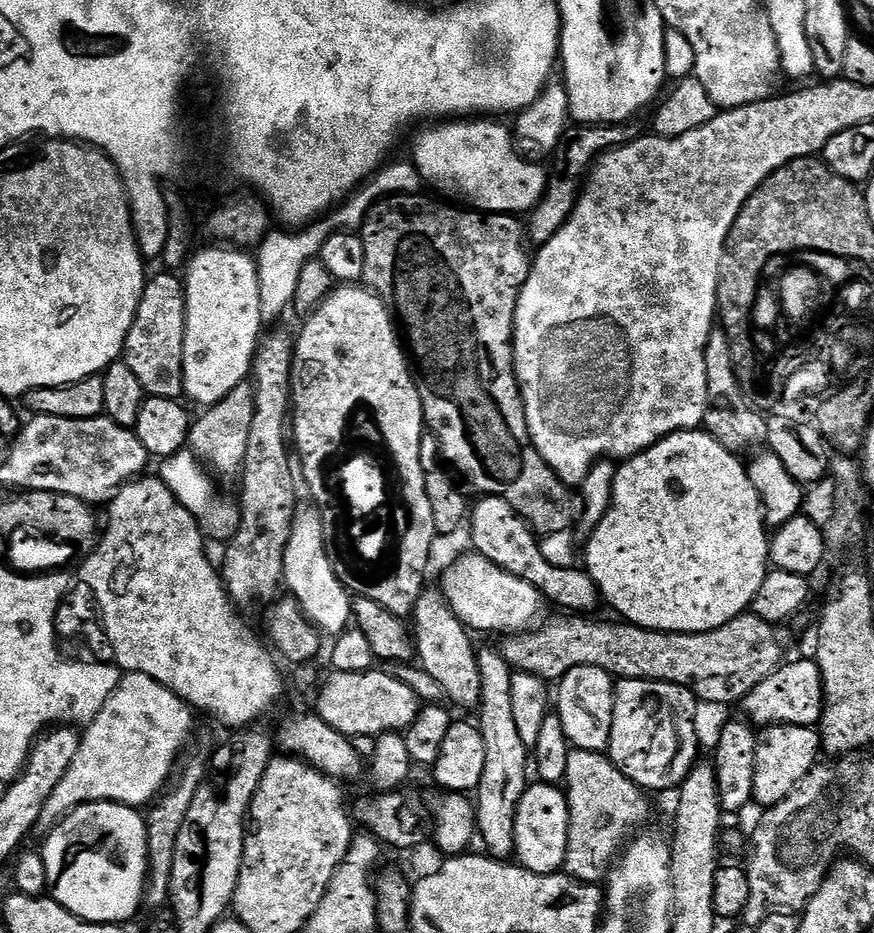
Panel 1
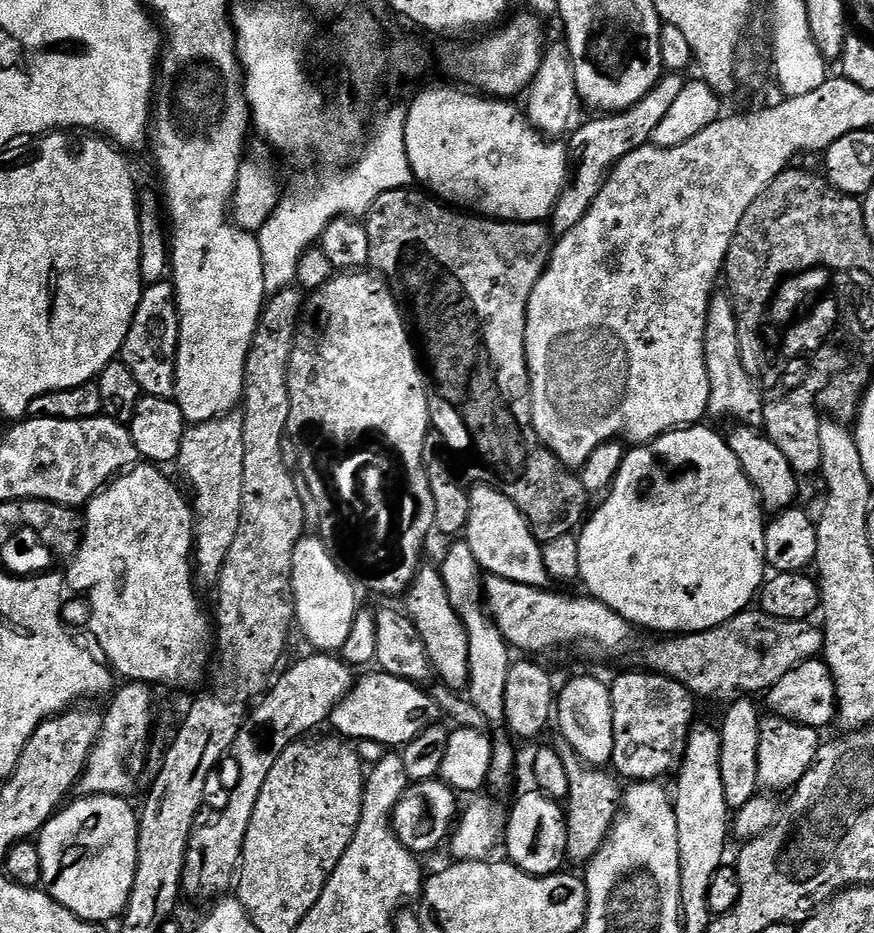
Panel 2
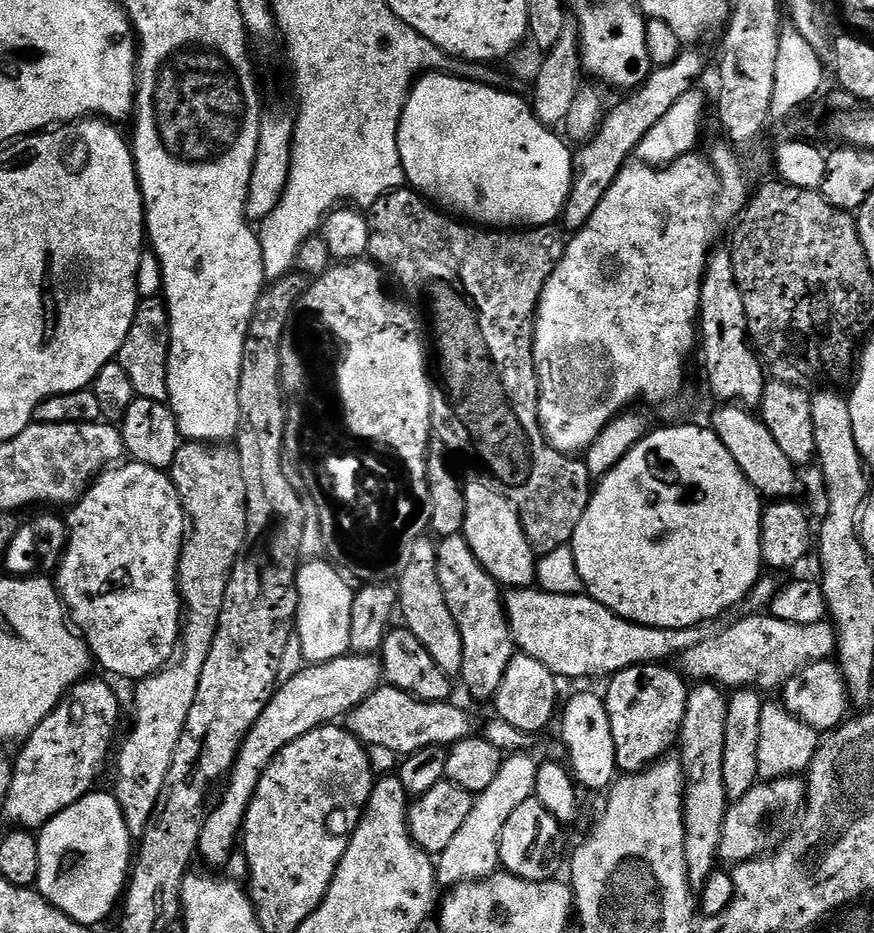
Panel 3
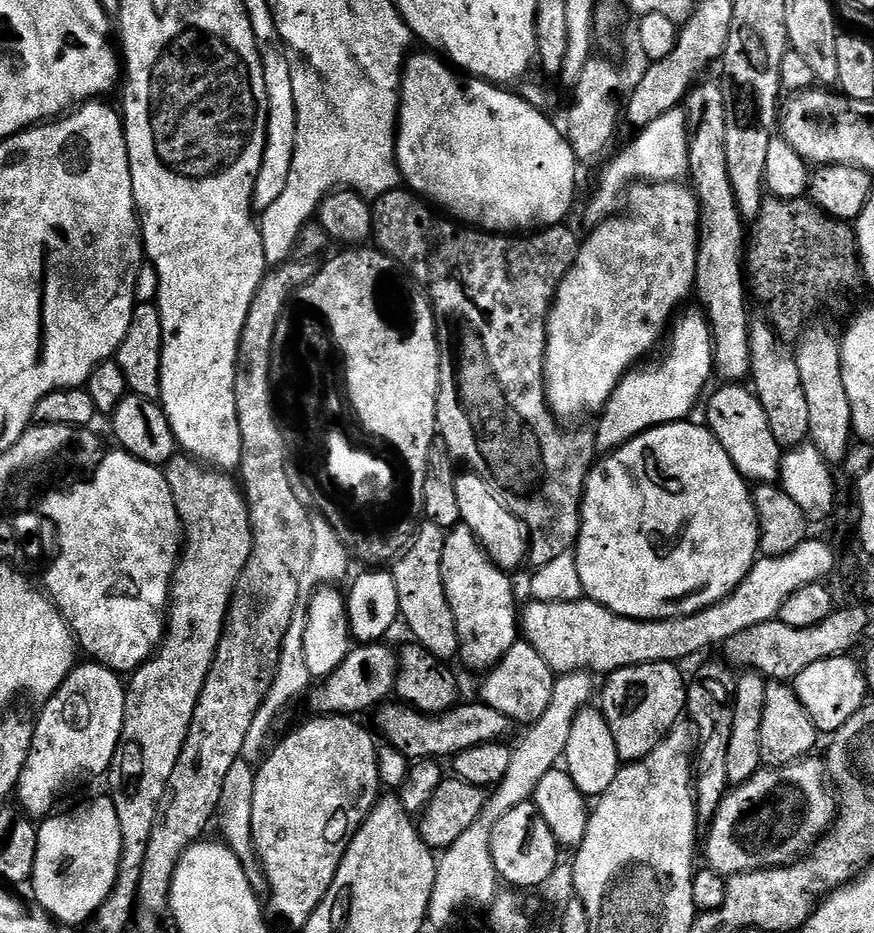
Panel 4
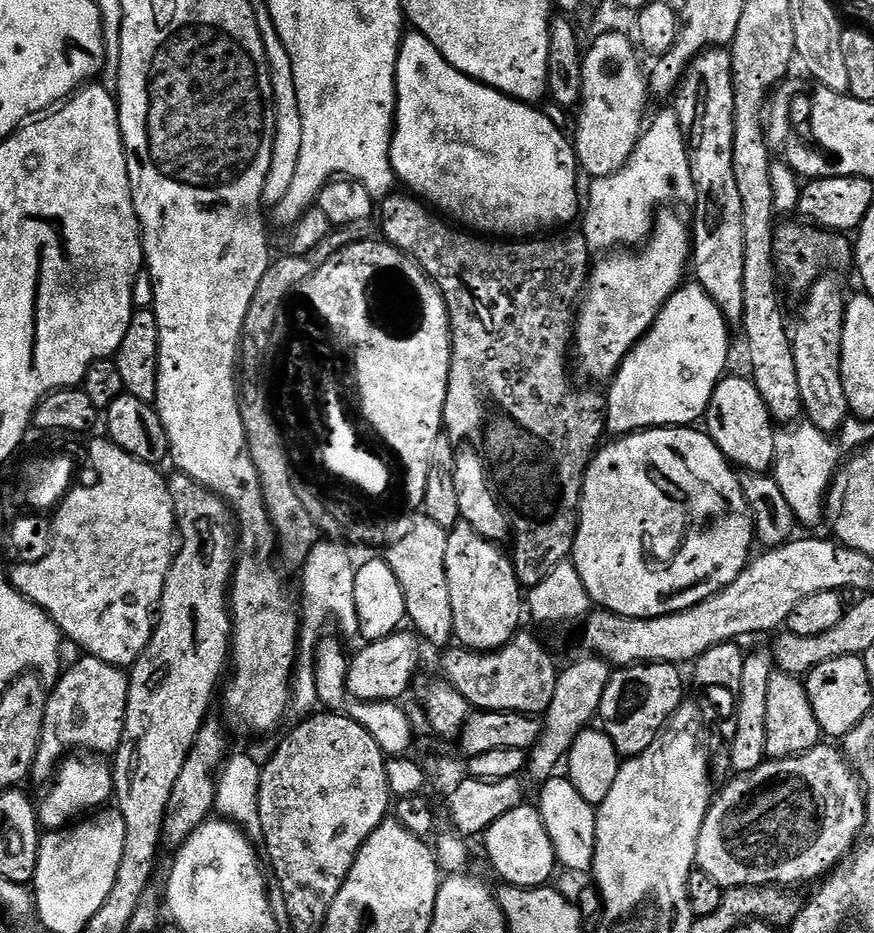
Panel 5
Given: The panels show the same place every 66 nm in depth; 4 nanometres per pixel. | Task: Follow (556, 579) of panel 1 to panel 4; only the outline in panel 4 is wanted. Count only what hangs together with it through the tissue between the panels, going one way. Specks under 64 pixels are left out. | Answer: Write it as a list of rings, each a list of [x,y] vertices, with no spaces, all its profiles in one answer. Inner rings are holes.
[[[471,470],[465,473],[465,476],[464,473],[457,475],[454,486],[454,491],[458,493],[460,519],[474,534],[476,541],[482,545],[484,553],[496,565],[505,570],[513,570],[512,568],[519,566],[520,560],[522,564],[526,556],[526,536],[522,531],[522,525],[487,480]]]

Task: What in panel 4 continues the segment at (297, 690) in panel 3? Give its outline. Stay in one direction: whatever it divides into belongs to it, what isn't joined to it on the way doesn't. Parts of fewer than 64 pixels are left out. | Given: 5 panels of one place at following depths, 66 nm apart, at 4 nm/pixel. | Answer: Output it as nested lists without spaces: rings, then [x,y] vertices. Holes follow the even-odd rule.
[[[377,642],[353,647],[342,662],[342,666],[338,666],[338,670],[334,670],[334,674],[330,674],[323,681],[324,688],[318,689],[313,694],[312,704],[317,708],[315,711],[320,714],[357,714],[356,712],[364,712],[367,708],[374,707],[375,709],[383,705],[396,691],[396,665],[398,663],[397,653],[391,652],[386,645],[387,643]]]

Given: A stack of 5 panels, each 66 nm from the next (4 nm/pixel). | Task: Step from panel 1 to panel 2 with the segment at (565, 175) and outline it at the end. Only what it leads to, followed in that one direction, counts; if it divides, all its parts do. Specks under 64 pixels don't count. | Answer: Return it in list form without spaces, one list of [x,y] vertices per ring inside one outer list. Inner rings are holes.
[[[661,75],[658,83],[650,90],[650,94],[646,94],[646,98],[642,98],[625,112],[597,115],[595,117],[597,120],[588,120],[580,129],[577,127],[571,133],[573,142],[584,144],[584,149],[581,150],[577,160],[575,157],[568,180],[564,183],[562,194],[551,214],[550,231],[553,237],[565,236],[567,232],[574,230],[574,226],[578,226],[578,222],[582,222],[582,218],[586,216],[586,210],[590,210],[590,206],[594,204],[594,198],[598,198],[602,186],[608,181],[608,175],[612,173],[616,163],[626,158],[626,154],[643,148],[651,141],[654,128],[661,123],[678,94],[682,93],[685,83],[683,75]]]

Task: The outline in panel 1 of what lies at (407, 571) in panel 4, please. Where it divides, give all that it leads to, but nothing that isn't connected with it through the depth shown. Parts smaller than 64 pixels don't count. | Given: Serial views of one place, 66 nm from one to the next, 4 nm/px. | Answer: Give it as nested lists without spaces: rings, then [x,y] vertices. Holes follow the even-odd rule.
[[[429,587],[420,595],[414,613],[415,620],[414,652],[419,666],[442,686],[444,699],[449,705],[463,710],[475,709],[482,698],[482,674],[478,674],[478,648],[472,645],[473,633],[465,628],[454,610],[450,610],[439,587]]]

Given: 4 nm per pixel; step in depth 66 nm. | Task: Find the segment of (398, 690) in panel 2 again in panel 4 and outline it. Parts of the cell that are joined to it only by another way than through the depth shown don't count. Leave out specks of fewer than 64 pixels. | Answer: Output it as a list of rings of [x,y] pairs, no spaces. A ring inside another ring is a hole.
[[[388,702],[379,709],[380,728],[389,745],[394,748],[406,750],[409,761],[426,760],[429,758],[455,758],[462,750],[470,750],[474,746],[495,744],[505,739],[513,721],[506,714],[494,710],[489,704],[475,702],[476,704],[457,703],[455,708],[448,712],[429,714],[417,712],[403,702]]]

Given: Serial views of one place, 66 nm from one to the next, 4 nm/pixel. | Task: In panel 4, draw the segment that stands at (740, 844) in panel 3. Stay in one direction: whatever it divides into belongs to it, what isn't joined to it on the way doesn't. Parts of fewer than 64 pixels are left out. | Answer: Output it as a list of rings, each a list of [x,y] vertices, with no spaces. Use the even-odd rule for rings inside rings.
[[[816,759],[797,760],[795,764],[781,768],[761,767],[749,780],[727,791],[716,816],[706,828],[708,841],[705,844],[703,841],[702,852],[708,855],[707,867],[727,878],[759,868],[782,868],[786,864],[796,863],[801,856],[807,856],[820,837],[831,828],[838,811],[838,800],[830,787],[825,761]]]

